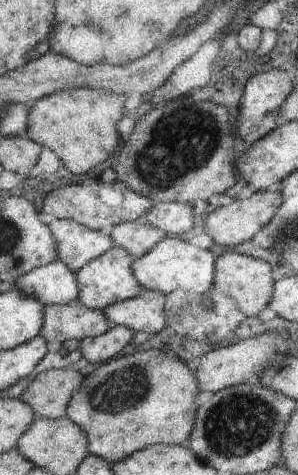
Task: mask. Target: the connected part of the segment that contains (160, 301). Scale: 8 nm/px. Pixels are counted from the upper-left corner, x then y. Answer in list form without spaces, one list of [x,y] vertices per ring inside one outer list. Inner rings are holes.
[[[114,246],[107,254],[89,262],[77,271],[80,292],[78,300],[91,309],[101,310],[114,326],[125,326],[136,336],[159,335],[168,328],[165,318],[167,298],[161,292],[145,289],[133,272],[135,257],[129,250]]]

